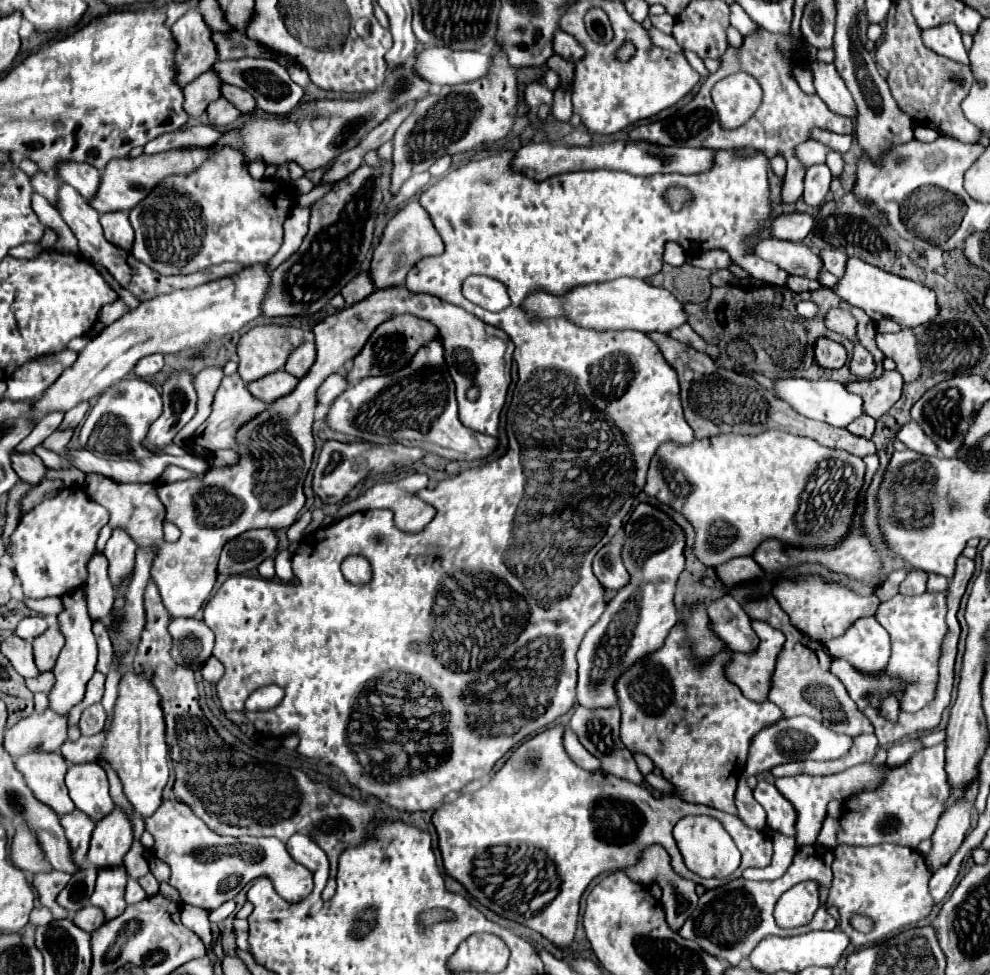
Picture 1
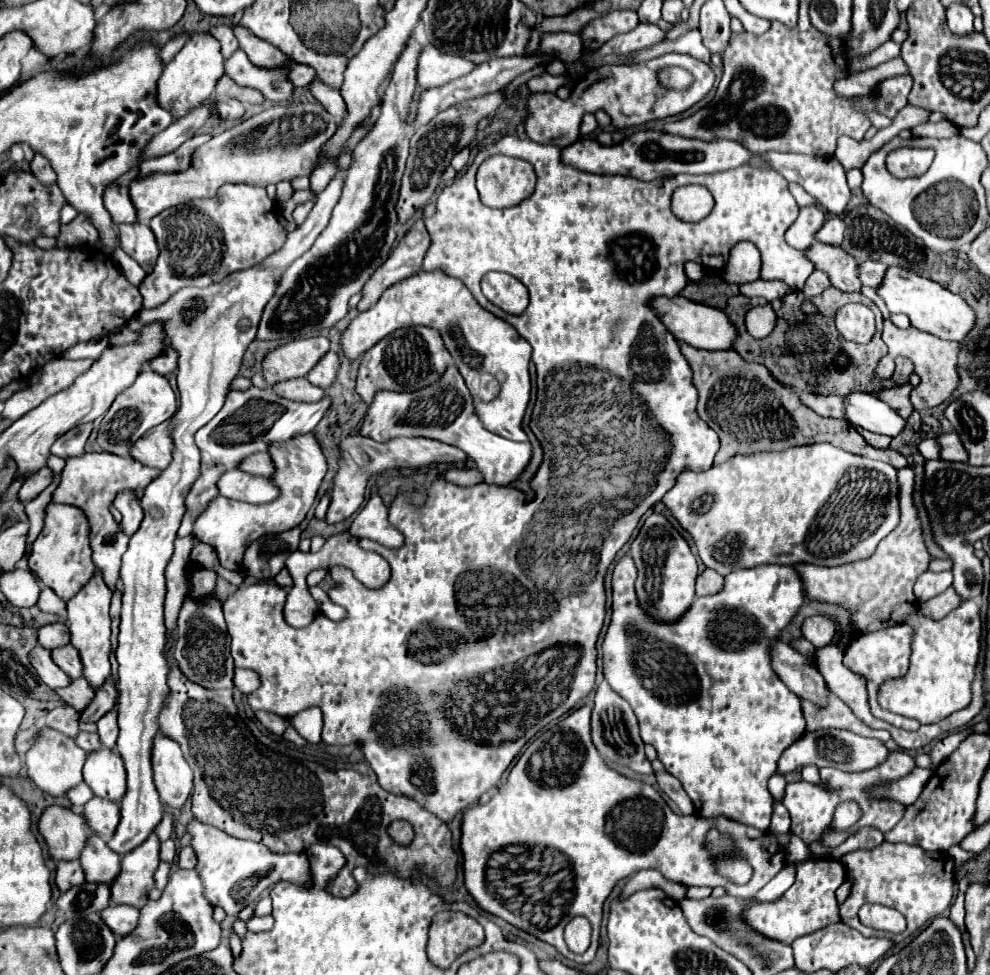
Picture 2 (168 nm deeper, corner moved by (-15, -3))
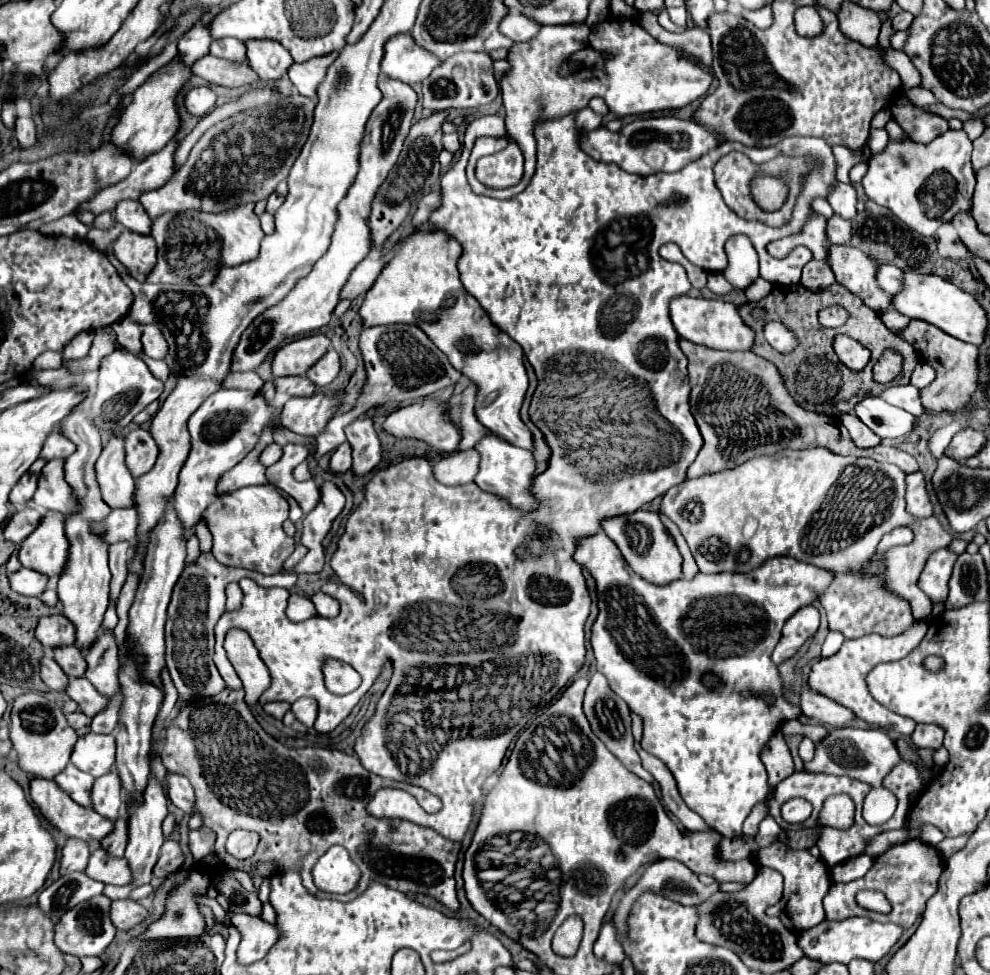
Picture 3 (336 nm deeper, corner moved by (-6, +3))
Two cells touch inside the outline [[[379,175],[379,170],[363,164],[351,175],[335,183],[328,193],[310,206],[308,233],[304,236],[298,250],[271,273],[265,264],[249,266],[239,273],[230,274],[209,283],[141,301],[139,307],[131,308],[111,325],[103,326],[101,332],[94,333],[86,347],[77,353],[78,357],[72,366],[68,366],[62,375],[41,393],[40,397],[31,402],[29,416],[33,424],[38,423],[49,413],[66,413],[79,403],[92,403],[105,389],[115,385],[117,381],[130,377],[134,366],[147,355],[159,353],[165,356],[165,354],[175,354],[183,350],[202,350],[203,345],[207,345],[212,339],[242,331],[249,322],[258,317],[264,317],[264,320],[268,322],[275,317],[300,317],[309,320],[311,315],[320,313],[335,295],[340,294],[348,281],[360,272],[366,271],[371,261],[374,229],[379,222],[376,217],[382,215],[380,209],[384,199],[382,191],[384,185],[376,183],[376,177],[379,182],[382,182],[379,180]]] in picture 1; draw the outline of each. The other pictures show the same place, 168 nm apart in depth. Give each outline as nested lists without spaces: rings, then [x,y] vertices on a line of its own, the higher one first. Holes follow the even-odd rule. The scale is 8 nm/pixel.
[[[366,164],[338,181],[314,205],[310,206],[308,233],[298,250],[270,273],[270,285],[262,301],[259,317],[271,321],[275,317],[303,318],[320,313],[344,285],[356,277],[371,261],[374,229],[381,217],[384,185],[379,182],[380,171]]]
[[[257,264],[249,266],[239,273],[230,274],[209,283],[141,301],[139,307],[131,308],[120,319],[111,325],[103,326],[101,332],[92,335],[86,347],[77,353],[78,357],[72,366],[68,366],[62,375],[41,393],[40,397],[31,402],[30,419],[32,419],[33,424],[36,424],[49,413],[66,413],[79,403],[92,403],[105,389],[115,385],[117,381],[130,377],[134,366],[147,355],[159,353],[165,356],[165,354],[175,354],[183,350],[202,350],[203,345],[207,345],[214,338],[242,331],[249,322],[259,317],[268,285],[270,285],[269,270],[265,264]]]

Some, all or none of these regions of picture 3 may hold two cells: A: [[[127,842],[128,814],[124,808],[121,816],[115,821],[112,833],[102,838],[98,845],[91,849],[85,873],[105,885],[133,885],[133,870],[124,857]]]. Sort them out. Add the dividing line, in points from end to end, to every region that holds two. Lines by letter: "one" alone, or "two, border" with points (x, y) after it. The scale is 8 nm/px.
A: two, border (96, 845), (113, 857), (123, 857)

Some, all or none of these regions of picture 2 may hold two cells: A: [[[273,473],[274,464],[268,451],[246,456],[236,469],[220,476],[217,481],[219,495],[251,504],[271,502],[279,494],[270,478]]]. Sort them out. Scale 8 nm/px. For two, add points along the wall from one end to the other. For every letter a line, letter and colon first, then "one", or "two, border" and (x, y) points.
A: two, border (236, 469), (252, 475), (269, 477)

